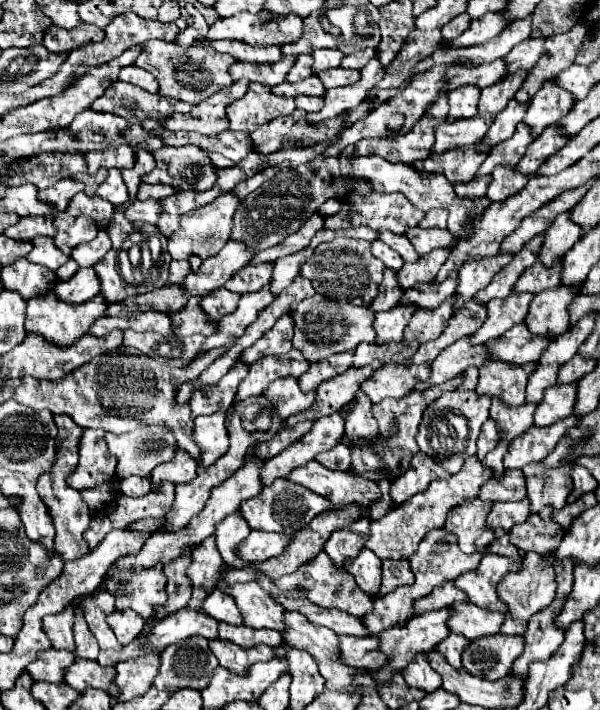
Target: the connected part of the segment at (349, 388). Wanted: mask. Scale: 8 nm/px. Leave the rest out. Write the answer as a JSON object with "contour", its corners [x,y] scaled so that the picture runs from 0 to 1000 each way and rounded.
{"contour":[[[610,514],[610,517],[583,517],[573,525],[537,537],[527,548],[530,556],[527,556],[523,570],[490,587],[480,587],[477,596],[493,599],[497,593],[510,593],[510,590],[527,593],[533,587],[543,587],[543,585],[563,579],[593,556],[603,537],[617,534],[620,528],[623,528],[623,520],[617,520],[617,514]]]}

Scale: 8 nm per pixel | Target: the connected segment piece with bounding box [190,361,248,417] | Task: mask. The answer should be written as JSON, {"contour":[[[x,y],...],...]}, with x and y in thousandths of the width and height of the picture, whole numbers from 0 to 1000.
{"contour":[[[397,508],[360,542],[327,548],[317,559],[317,570],[323,576],[323,587],[330,585],[347,585],[357,579],[377,579],[383,576],[390,565],[390,554],[400,542],[400,537],[410,531],[413,514]]]}

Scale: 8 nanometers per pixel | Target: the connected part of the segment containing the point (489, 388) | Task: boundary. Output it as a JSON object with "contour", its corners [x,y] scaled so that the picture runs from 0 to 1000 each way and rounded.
{"contour":[[[817,508],[800,517],[797,531],[797,554],[810,554],[813,559],[833,559],[847,570],[860,573],[873,568],[877,559],[877,537],[880,528],[897,517],[897,508],[880,514],[857,514],[840,508]]]}

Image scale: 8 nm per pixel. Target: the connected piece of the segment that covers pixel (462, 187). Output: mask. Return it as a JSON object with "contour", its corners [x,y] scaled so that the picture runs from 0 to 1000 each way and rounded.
{"contour":[[[790,249],[780,258],[757,258],[757,269],[767,272],[767,277],[807,277],[810,266],[817,261],[817,249]]]}

